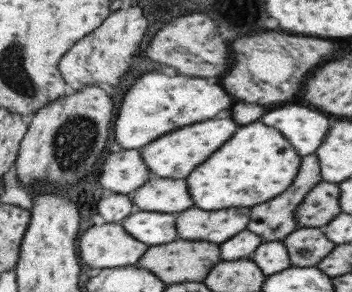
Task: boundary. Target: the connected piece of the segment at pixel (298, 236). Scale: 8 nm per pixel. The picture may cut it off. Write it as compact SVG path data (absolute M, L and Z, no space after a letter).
M298 227L289 231L282 243L291 267L315 267L319 259L335 247L323 232L320 227Z

